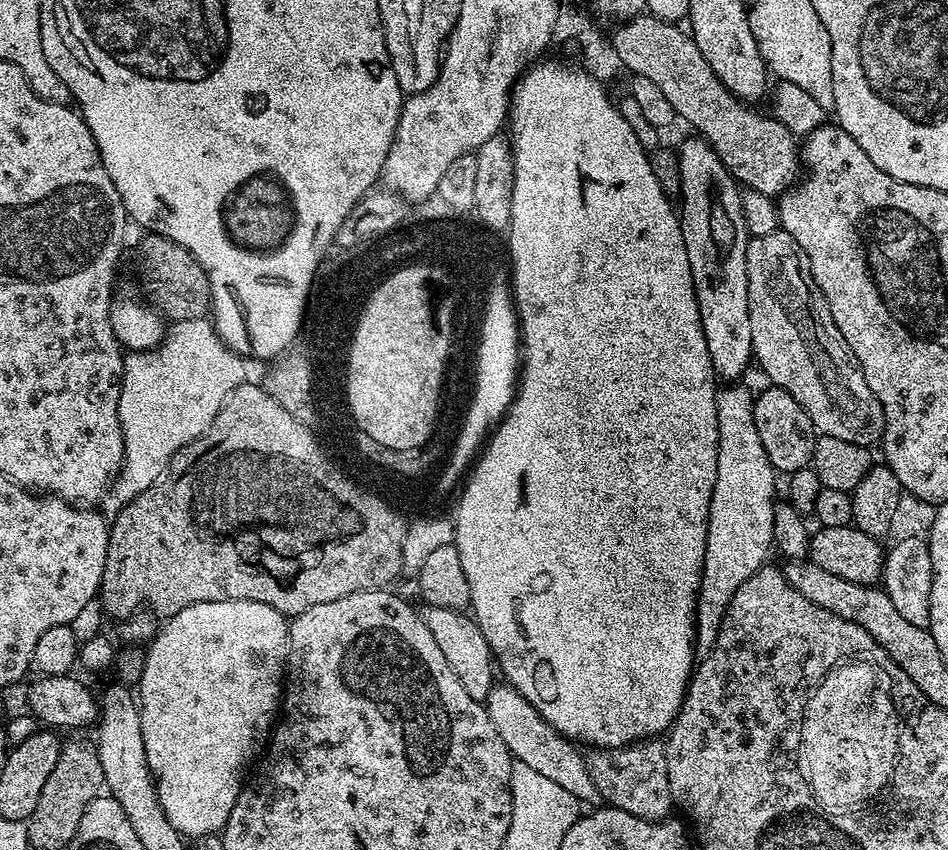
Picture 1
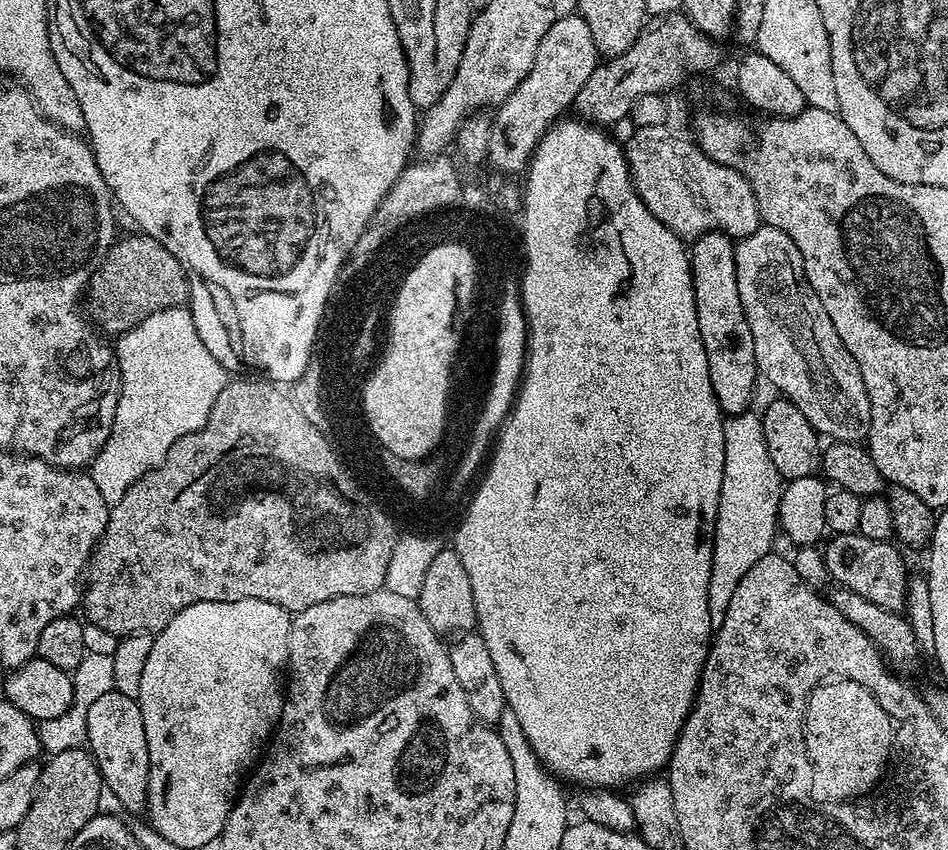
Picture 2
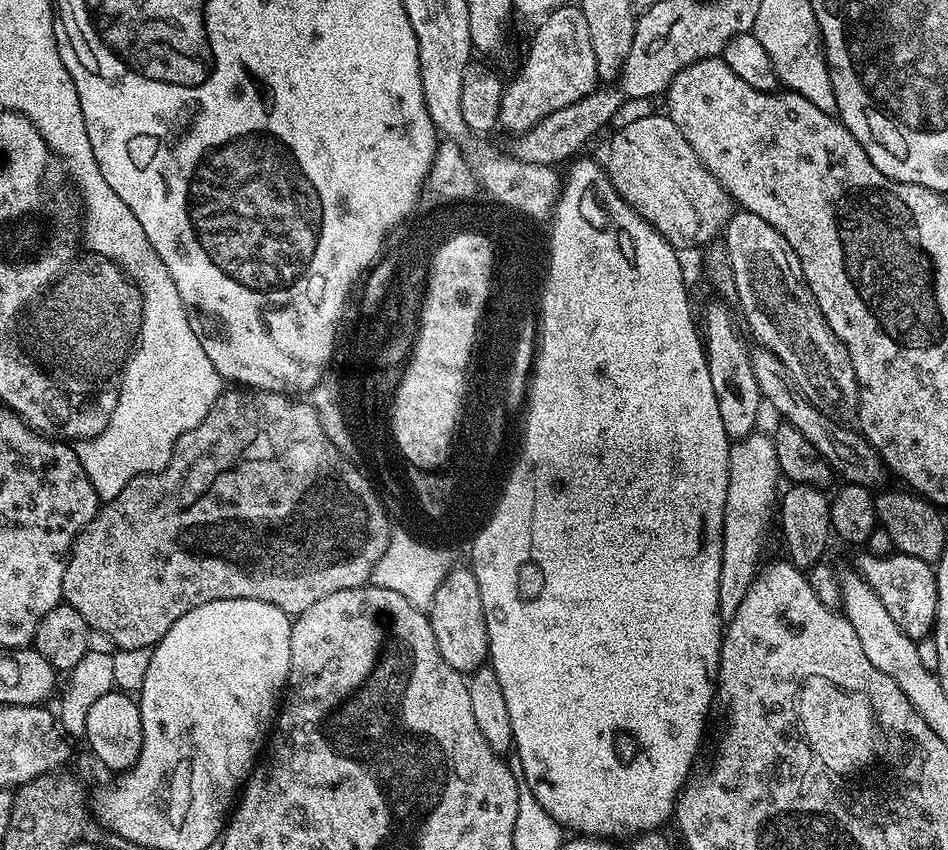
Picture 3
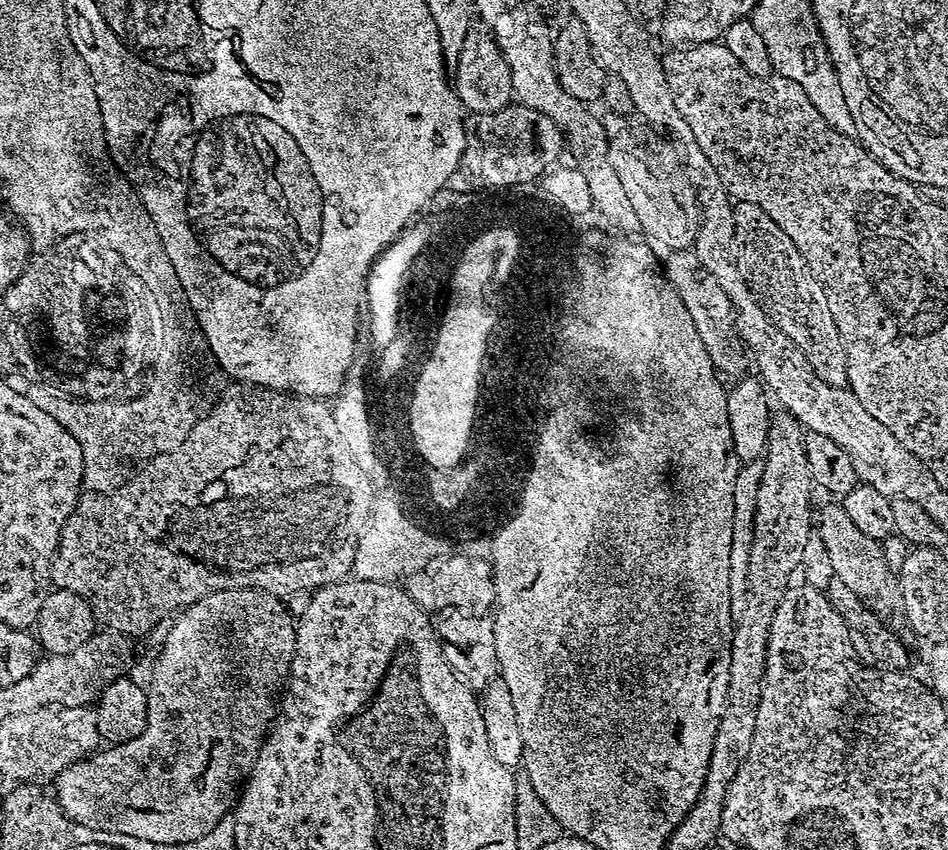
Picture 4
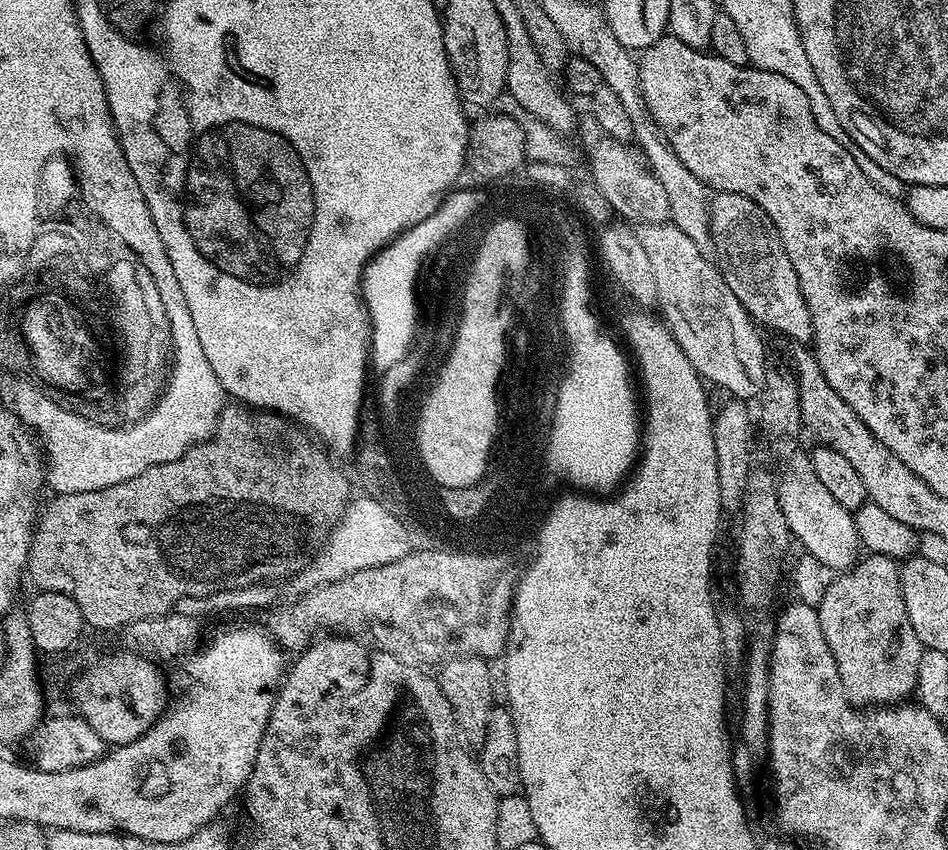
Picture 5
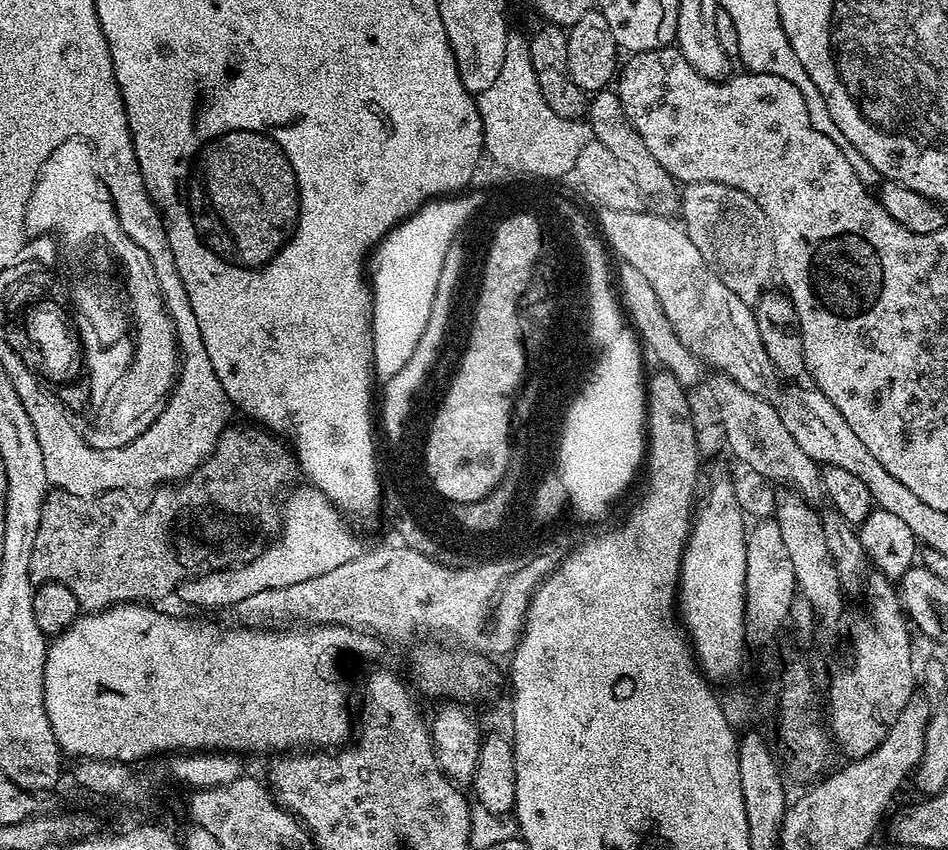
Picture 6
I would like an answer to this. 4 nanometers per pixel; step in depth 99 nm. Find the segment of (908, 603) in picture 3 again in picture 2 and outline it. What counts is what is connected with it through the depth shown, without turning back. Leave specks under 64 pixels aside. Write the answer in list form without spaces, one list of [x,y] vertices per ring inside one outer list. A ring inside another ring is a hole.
[[[858,531],[841,536],[833,535],[828,548],[823,549],[829,577],[839,587],[849,588],[854,594],[874,602],[891,612],[903,613],[907,602],[910,571],[900,557],[901,549],[892,542],[872,541]]]

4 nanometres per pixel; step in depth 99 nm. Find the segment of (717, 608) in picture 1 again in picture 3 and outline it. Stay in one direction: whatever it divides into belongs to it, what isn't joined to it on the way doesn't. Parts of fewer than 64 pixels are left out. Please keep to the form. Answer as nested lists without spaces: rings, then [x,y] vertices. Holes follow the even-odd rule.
[[[760,430],[737,439],[728,454],[728,485],[724,507],[724,533],[722,534],[722,570],[718,582],[718,606],[721,621],[734,618],[742,598],[756,577],[760,560],[760,547],[764,544],[764,531],[768,519],[773,519],[774,505],[778,500],[776,483],[781,483],[778,454],[771,435],[763,436]],[[773,503],[773,506],[772,506]],[[760,560],[760,561],[759,561]],[[757,563],[757,564],[756,564]]]

